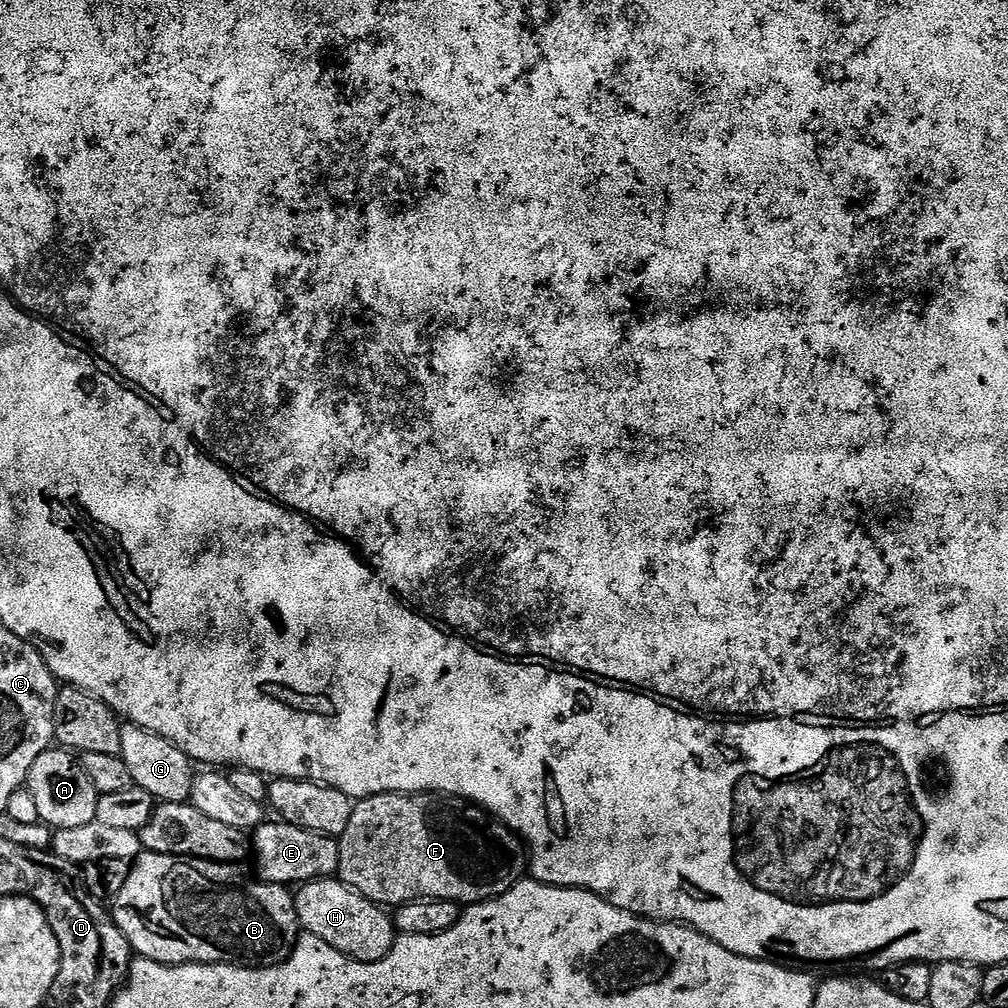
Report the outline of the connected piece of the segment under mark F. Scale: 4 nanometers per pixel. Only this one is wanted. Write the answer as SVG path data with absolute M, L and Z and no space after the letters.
M383 792L377 796L368 796L365 800L357 800L352 805L350 823L338 838L340 845L340 871L339 879L349 884L356 892L360 892L368 900L381 906L399 906L409 904L411 900L453 900L461 906L480 904L483 900L493 900L506 894L526 876L526 845L515 832L508 829L505 824L495 816L484 811L483 808L460 799L458 796L443 794L413 794L411 792Z

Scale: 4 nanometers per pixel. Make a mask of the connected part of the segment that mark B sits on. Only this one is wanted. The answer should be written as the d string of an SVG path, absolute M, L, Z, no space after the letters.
M141 851L135 860L131 861L129 877L126 884L111 905L112 919L116 921L118 930L128 940L133 953L137 957L153 960L159 964L239 964L242 968L269 968L271 964L281 964L288 960L290 954L296 949L296 942L302 935L302 929L298 922L298 910L296 909L296 897L291 887L282 884L268 884L255 875L247 876L239 863L219 864L216 860L202 860L199 856L171 856L170 854L158 854L157 852Z

